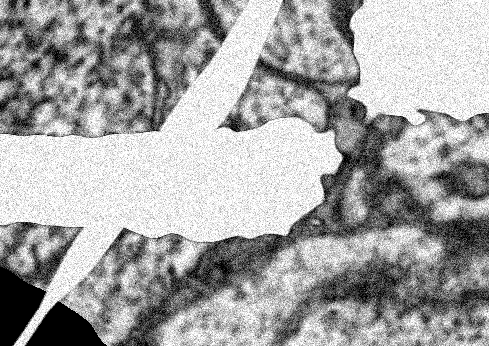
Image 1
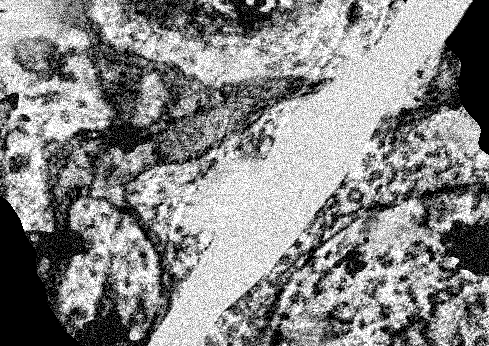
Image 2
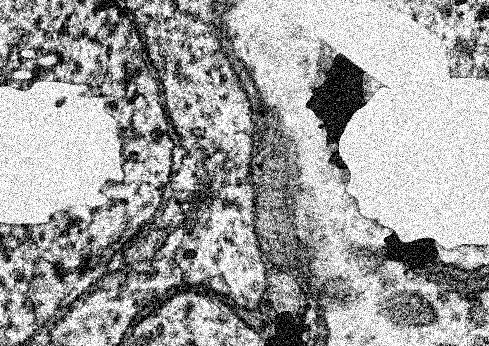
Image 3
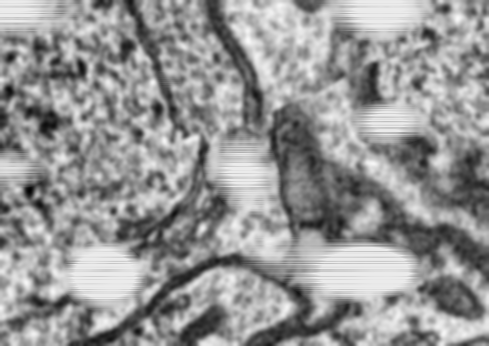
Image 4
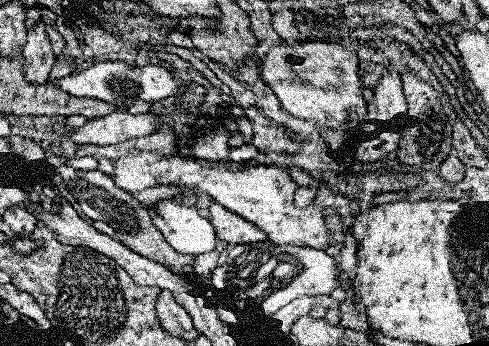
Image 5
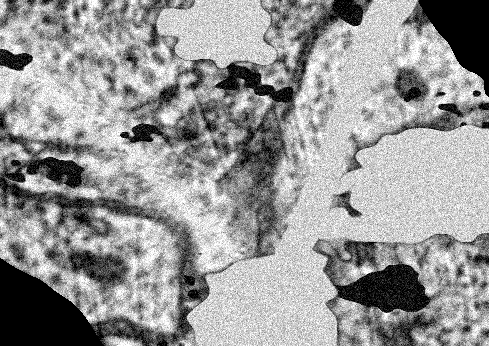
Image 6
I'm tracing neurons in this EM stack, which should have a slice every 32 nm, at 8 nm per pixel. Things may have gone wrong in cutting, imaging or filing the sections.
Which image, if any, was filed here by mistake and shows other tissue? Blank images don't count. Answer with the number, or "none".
5

